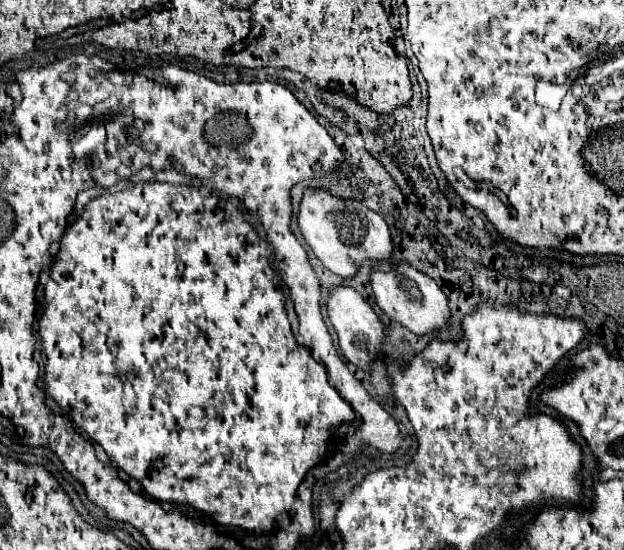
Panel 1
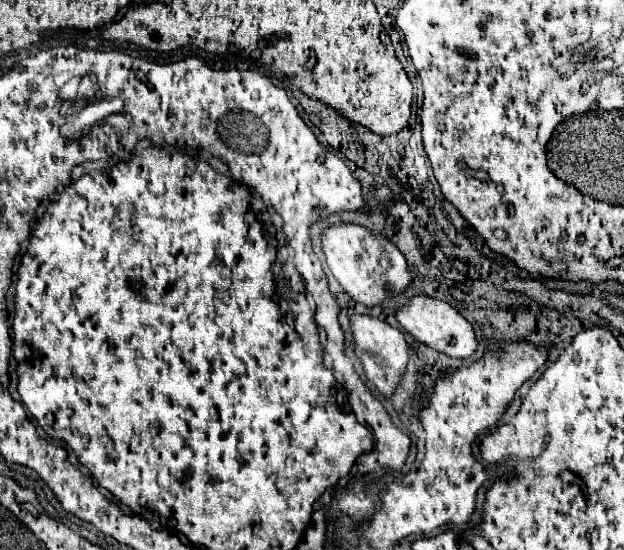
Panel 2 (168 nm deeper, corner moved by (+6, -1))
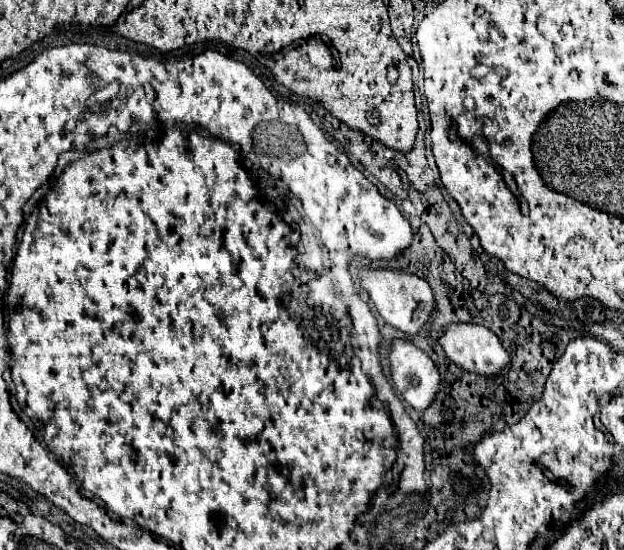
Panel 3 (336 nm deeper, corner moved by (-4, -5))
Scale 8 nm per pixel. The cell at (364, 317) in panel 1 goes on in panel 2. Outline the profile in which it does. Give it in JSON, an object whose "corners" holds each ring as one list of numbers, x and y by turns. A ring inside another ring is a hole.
{"corners":[[354,316,352,332,354,332,354,342,356,342,356,356,360,358,368,380,378,388,378,392,390,398,394,390,398,388,398,384,402,382,406,364,408,364,408,344,402,332,372,316]]}

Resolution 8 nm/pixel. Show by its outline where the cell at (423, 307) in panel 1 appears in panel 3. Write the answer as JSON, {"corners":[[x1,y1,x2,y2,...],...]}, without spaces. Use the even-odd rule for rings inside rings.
{"corners":[[448,324,440,332,440,346,454,364,468,372,490,376,510,362,510,354,502,348,496,334,478,324]]}

